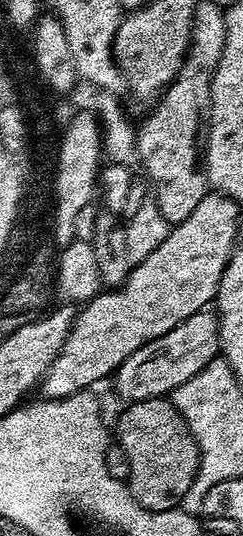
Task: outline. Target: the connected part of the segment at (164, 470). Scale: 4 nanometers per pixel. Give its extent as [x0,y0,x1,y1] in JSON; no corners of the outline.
[116,397,198,513]

